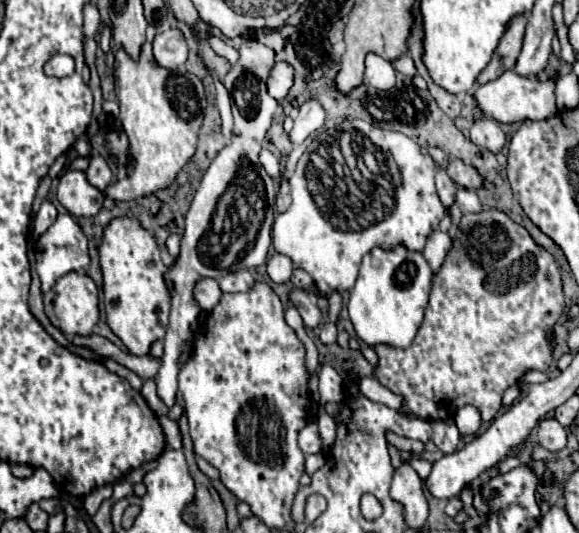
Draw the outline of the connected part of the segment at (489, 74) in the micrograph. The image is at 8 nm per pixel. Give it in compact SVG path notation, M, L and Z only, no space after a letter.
M519 17L515 19L515 23L511 23L511 27L507 27L507 35L503 35L491 63L481 71L477 83L485 85L489 81L499 79L505 71L513 69L517 63L517 57L521 53L521 45L523 45L523 33L525 33L525 23L527 17Z

